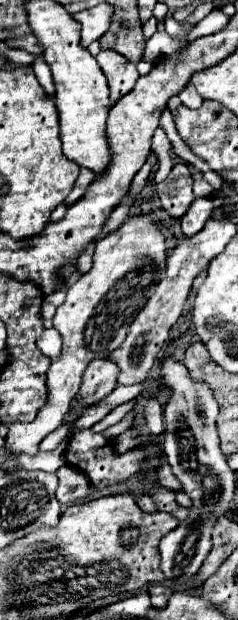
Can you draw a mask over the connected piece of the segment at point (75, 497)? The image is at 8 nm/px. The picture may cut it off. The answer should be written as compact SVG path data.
M63 465L57 471L57 475L59 475L59 489L57 489L59 503L69 505L75 501L83 501L89 495L91 485L89 485L85 473L81 473L69 465Z

